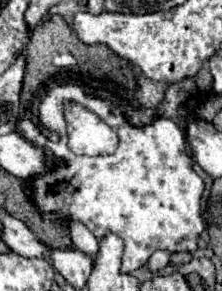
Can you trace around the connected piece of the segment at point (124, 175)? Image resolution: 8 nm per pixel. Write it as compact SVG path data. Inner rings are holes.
M82 84L54 86L48 90L64 90L64 88L72 88L72 102L82 104L86 110L100 116L110 128L116 128L116 134L120 136L120 144L118 144L116 152L108 154L108 156L78 156L68 148L66 136L60 136L58 141L52 141L44 134L44 130L38 122L33 122L31 119L21 120L18 128L30 142L50 150L64 162L60 166L60 170L52 170L44 176L34 178L34 182L32 182L30 194L34 194L36 206L42 210L42 214L46 214L46 218L62 218L62 222L78 220L78 222L86 224L96 238L102 238L102 234L106 234L106 230L110 230L112 234L118 234L126 246L126 252L122 258L122 272L126 272L126 274L144 266L148 262L150 254L158 248L168 250L168 252L197 250L198 239L204 230L204 220L202 220L202 210L200 210L204 182L192 170L192 160L186 154L182 130L170 118L156 118L152 124L140 126L140 128L130 126L126 122L126 116L110 112L110 104L106 100L84 94Z

